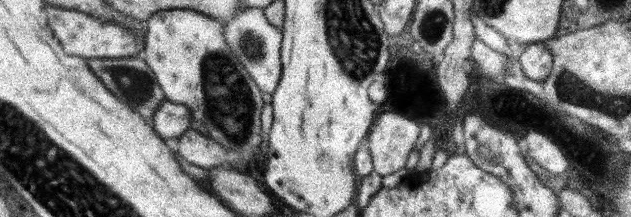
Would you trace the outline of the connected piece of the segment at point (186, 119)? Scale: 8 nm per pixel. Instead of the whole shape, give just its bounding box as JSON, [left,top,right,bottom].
[151,99,192,139]

